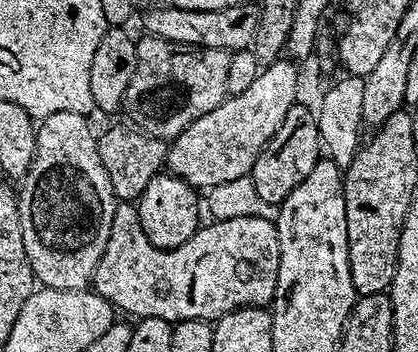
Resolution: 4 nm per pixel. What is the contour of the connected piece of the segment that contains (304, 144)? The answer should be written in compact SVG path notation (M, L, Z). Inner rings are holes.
M304 103L293 105L291 111L283 115L283 123L279 123L275 135L267 139L253 164L251 176L260 198L280 206L287 195L291 195L291 191L295 191L295 187L299 187L299 183L311 175L311 167L315 167L315 163L322 160L322 157L322 139L314 110L309 110Z

